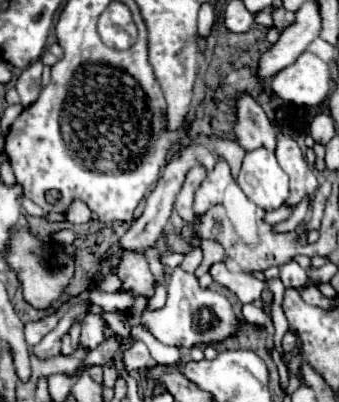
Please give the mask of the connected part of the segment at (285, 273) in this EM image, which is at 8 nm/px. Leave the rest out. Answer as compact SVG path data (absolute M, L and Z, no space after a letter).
M291 260L289 264L285 264L281 268L281 282L287 286L287 288L295 288L295 290L303 290L309 282L309 276L307 272L295 262Z

